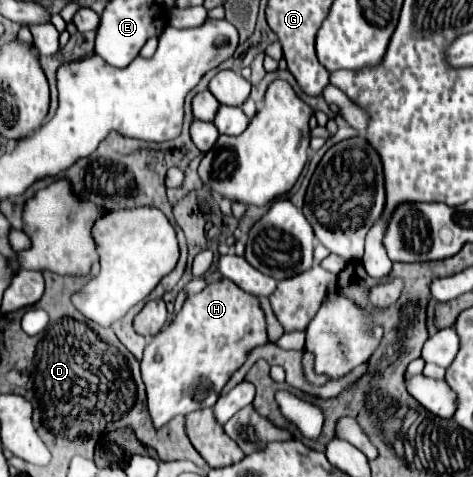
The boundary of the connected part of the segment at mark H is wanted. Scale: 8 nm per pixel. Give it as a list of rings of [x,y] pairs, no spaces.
[[[230,280],[214,282],[214,284],[208,284],[200,294],[188,296],[178,316],[146,346],[146,352],[142,358],[142,380],[146,384],[148,410],[150,410],[154,428],[166,426],[178,414],[186,416],[194,410],[214,406],[228,378],[244,364],[246,354],[266,343],[268,343],[266,320],[258,300],[242,292],[234,282]]]

